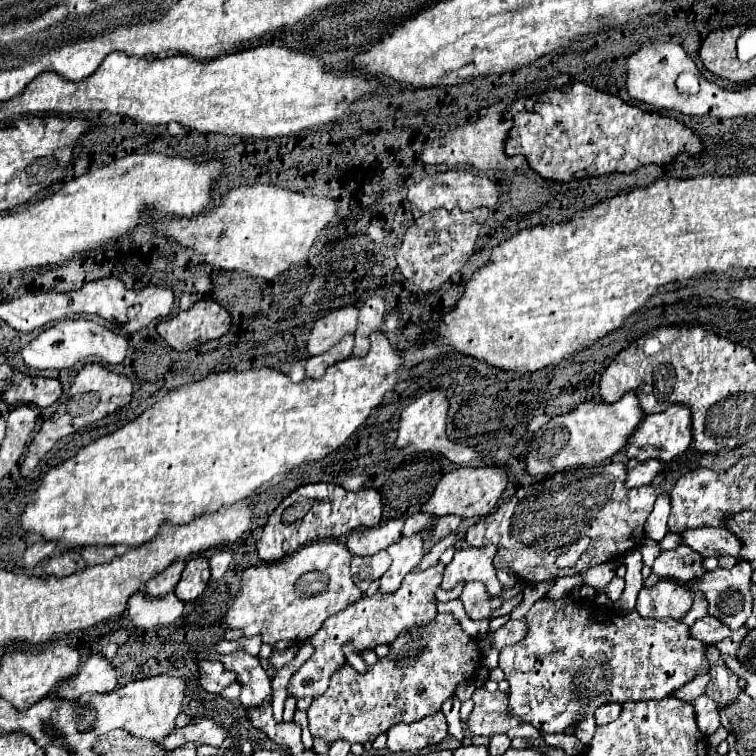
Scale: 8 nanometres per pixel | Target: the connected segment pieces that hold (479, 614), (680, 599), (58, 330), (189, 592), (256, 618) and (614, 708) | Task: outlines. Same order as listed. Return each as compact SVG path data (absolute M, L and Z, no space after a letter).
M468 582L468 584L462 588L458 600L462 602L466 614L468 614L472 620L492 620L492 618L510 614L512 608L520 604L522 596L516 596L516 598L512 598L512 600L502 602L500 608L492 608L492 604L490 604L490 594L488 594L488 590L484 588L484 584Z
M660 580L652 588L642 588L636 602L636 612L642 618L682 618L692 606L692 596L684 586Z
M64 320L44 330L30 344L26 344L22 348L22 360L26 366L36 370L62 370L62 368L72 368L74 364L84 362L88 358L100 358L108 364L120 364L126 358L126 350L128 350L126 338L114 334L112 330L92 320Z
M198 556L194 560L190 560L182 572L182 578L176 586L176 596L182 602L192 602L196 600L204 588L208 586L210 580L210 568L208 568L208 558Z
M324 540L306 544L276 564L250 566L244 570L240 592L222 620L228 628L240 628L246 638L262 636L262 642L270 646L280 640L304 642L320 630L328 616L362 598L350 574L350 560L352 552L346 546Z
M618 702L602 704L602 706L594 712L596 724L598 724L598 726L604 726L604 724L608 724L608 722L614 722L614 720L620 716L620 712L622 712L622 704L618 704Z

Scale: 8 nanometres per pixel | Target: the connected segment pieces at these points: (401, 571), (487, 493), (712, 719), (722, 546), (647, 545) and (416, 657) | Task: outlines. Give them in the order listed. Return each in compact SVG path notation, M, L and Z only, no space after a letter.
M414 534L414 536L398 540L396 544L392 544L388 548L388 554L392 556L392 566L380 578L380 592L384 592L384 594L396 592L400 588L402 578L414 566L418 566L418 562L422 560L422 546L424 546L422 538L424 538L422 534Z
M496 466L458 468L458 470L452 470L452 472L448 472L440 478L440 482L438 482L436 490L432 492L430 500L422 506L422 512L438 516L438 518L450 516L450 514L456 514L456 516L462 516L462 518L488 516L496 508L506 484L508 484L508 476L506 476L504 468L496 468Z
M706 694L698 696L694 702L696 708L696 724L700 728L700 732L704 732L706 736L714 734L714 730L720 726L720 718L718 718L718 708L714 704L712 698L708 698Z
M690 528L688 532L680 532L680 536L684 546L690 546L694 552L698 552L704 558L706 556L734 556L734 558L740 556L740 548L742 548L740 540L724 528Z
M644 540L640 552L642 552L642 556L644 556L644 564L646 564L646 566L652 566L652 562L656 560L656 556L660 554L660 546L658 546L658 542L654 542L654 540Z
M436 614L432 624L424 624L424 628L408 628L402 632L392 644L390 652L384 658L378 658L376 664L368 666L364 674L354 672L350 664L344 664L336 676L332 676L328 690L314 698L308 708L308 722L312 736L324 738L328 744L336 740L354 742L374 742L374 738L386 732L390 726L400 722L418 722L424 716L430 716L440 710L440 706L454 694L458 684L472 680L474 672L482 666L482 652L478 652L478 642L470 634L466 634L454 614Z

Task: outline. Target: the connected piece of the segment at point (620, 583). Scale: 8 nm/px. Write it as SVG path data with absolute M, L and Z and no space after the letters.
M614 577L612 581L606 587L604 587L604 591L608 595L608 597L613 602L615 602L620 598L624 590L624 586L625 586L625 581L623 578Z

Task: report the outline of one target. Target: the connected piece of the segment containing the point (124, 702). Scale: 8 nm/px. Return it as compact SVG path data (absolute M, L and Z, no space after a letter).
M154 676L138 682L130 682L124 688L116 688L106 694L92 694L86 702L88 708L96 712L94 720L80 720L78 730L86 732L92 728L96 734L104 734L114 728L126 728L130 734L146 740L160 742L174 730L174 720L182 710L186 684L180 678L172 676Z

